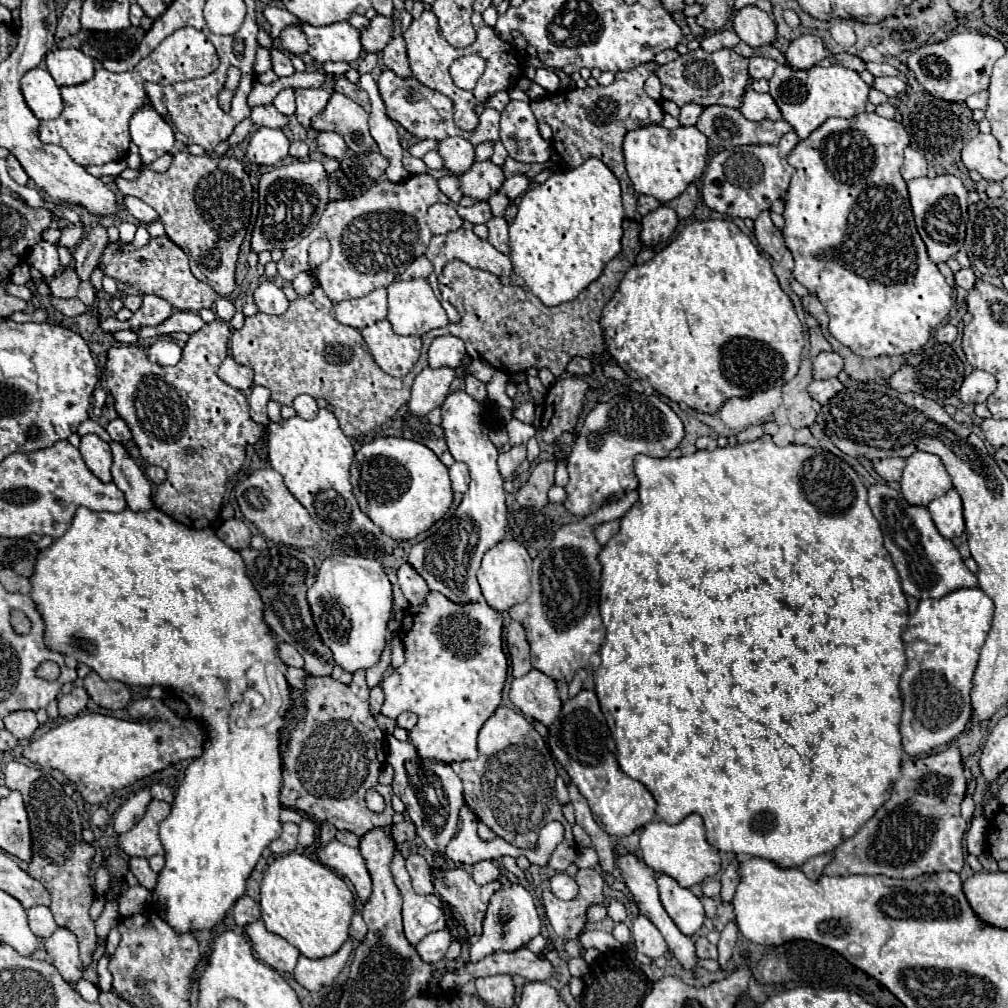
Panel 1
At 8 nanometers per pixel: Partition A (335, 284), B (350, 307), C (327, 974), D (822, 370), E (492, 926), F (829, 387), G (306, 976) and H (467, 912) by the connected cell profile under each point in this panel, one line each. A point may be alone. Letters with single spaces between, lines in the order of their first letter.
A
B
C G
D
E
F
H

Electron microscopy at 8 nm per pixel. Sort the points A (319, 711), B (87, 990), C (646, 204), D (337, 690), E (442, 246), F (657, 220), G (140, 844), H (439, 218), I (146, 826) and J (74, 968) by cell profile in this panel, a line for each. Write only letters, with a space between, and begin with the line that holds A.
A D
B
C
E
F
G I
H
J

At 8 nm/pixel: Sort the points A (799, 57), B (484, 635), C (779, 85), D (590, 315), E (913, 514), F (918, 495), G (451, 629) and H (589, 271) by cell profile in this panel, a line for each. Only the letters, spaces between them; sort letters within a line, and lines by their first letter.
A
B G
C
D
E
F
H

